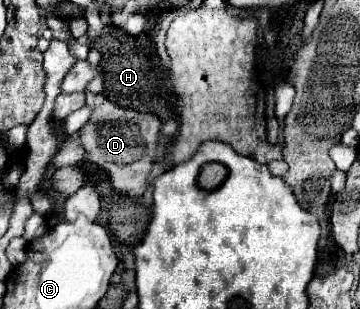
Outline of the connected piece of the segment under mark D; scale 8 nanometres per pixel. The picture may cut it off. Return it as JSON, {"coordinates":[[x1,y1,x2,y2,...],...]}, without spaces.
{"coordinates":[[86,89,85,95,85,105,93,109,89,121,79,131,79,143,85,147,85,161,109,173,113,191,119,195,129,195,131,199,139,199,147,189,147,175,151,171,161,121,153,113,123,109,111,103,104,93,93,95]]}

